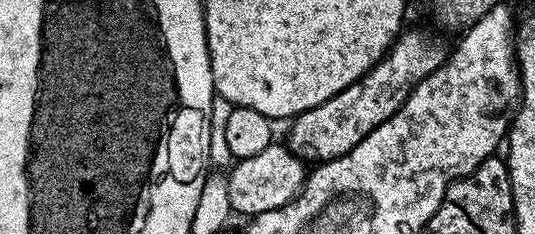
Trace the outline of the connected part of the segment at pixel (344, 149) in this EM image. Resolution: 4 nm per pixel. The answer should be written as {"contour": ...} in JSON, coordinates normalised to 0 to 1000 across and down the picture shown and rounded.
{"contour":[[[757,120],[740,162],[740,188],[727,209],[701,286],[680,329],[671,329],[654,372],[632,389],[609,440],[579,457],[579,474],[544,504],[538,551],[538,637],[553,671],[581,697],[622,688],[647,662],[692,560],[699,560],[721,509],[729,509],[755,449],[755,427],[789,342],[804,325],[834,256],[834,209],[815,158],[785,124]]]}

